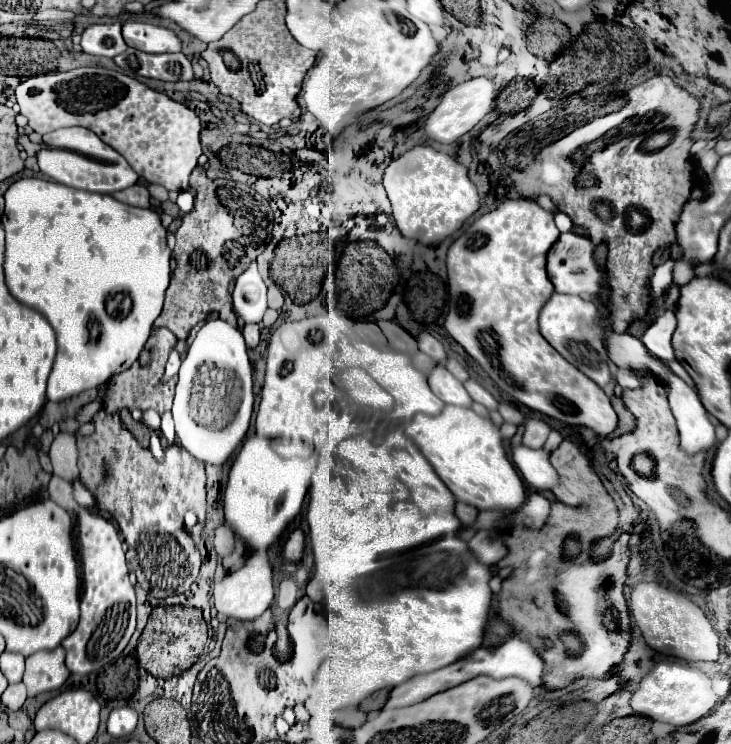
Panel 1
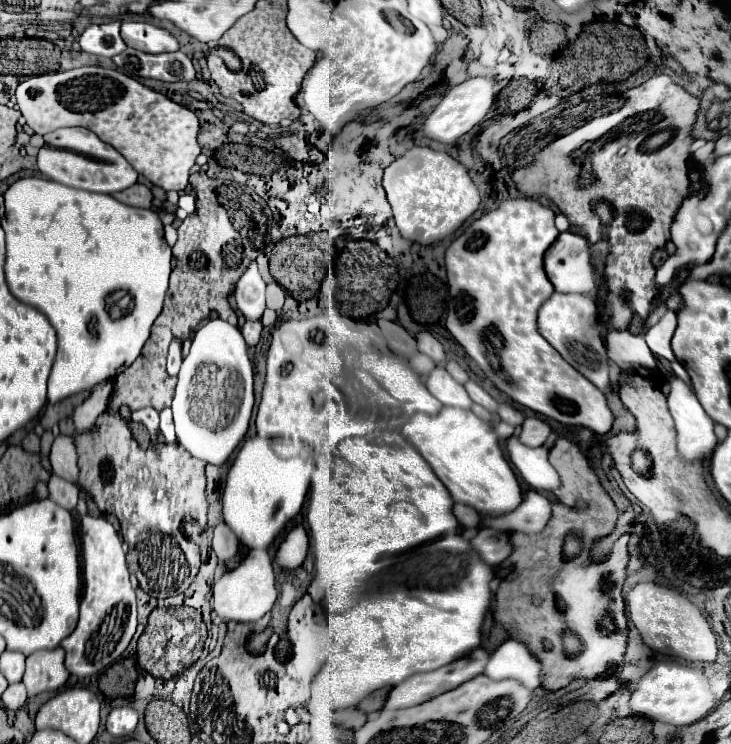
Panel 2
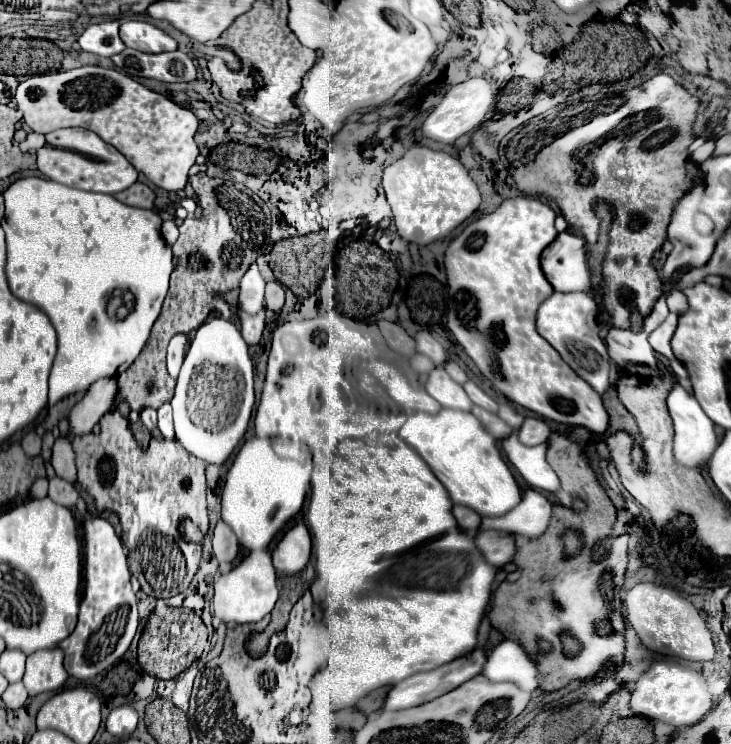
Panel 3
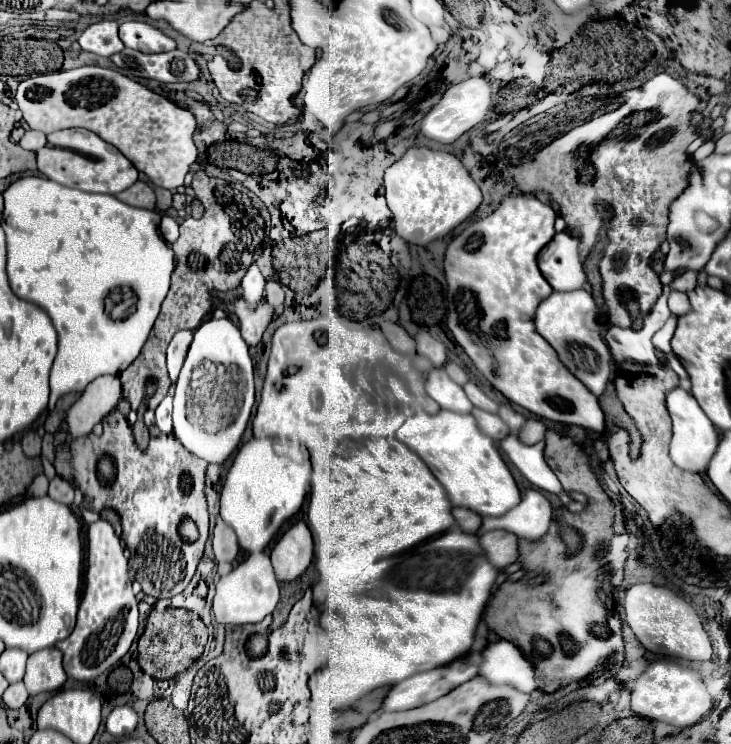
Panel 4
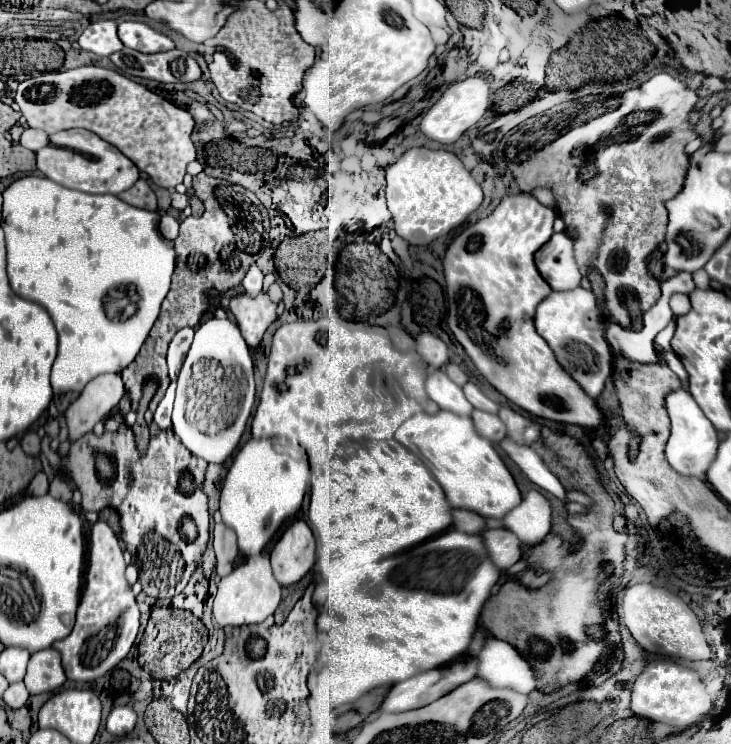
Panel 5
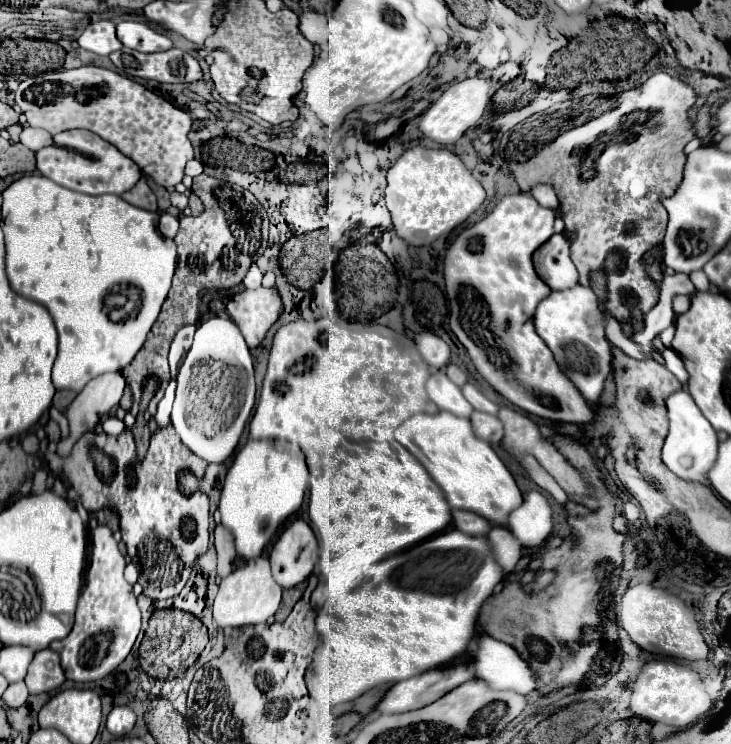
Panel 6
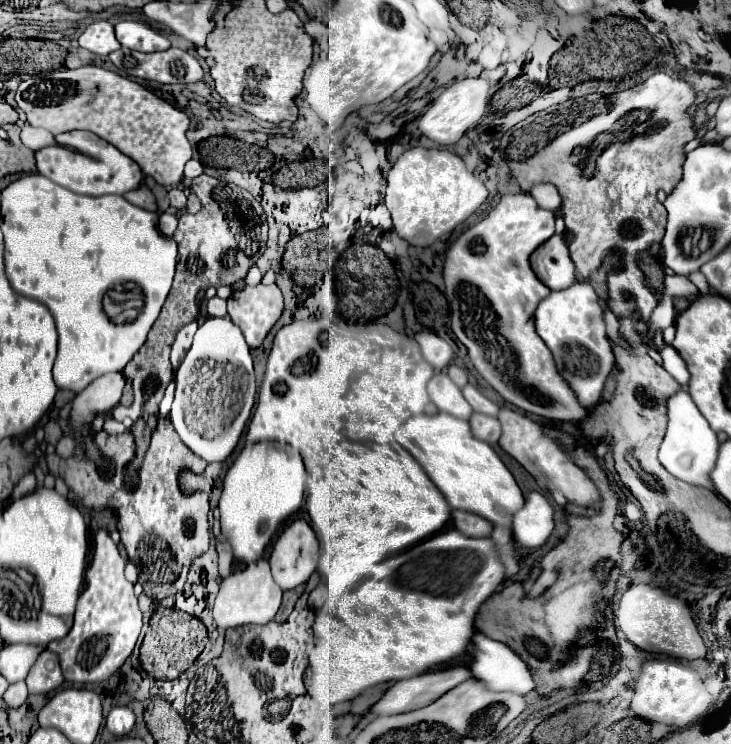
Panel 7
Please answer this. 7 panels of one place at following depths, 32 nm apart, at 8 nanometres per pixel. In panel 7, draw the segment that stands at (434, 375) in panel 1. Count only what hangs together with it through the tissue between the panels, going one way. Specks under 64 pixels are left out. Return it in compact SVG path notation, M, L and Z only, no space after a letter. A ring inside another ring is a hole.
M436 372L428 382L430 400L438 406L440 412L448 412L456 418L468 420L472 414L472 406L468 406L462 390L448 378L446 372Z

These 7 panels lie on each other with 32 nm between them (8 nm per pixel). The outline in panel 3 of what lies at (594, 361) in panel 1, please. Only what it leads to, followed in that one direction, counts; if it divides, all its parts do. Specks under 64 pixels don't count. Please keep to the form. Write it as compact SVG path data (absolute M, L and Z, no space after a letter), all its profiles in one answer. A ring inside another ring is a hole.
M554 292L540 308L538 308L538 318L536 318L536 326L538 332L560 352L560 356L564 358L566 364L572 366L572 370L576 370L576 374L580 374L596 392L604 394L608 384L608 352L606 352L606 344L600 338L600 334L596 330L592 330L592 324L588 320L588 310L598 310L596 302L584 294L584 292L570 292L570 294L562 294L562 292Z

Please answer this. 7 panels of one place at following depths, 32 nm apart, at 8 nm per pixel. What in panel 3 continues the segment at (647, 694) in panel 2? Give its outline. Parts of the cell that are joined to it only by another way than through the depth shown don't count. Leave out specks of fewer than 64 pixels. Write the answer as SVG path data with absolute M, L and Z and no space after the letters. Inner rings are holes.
M676 660L654 662L636 682L636 690L632 692L632 700L630 700L630 708L636 716L660 720L672 726L692 726L700 722L712 710L712 706L714 706L714 696L708 690L708 682L704 674Z

